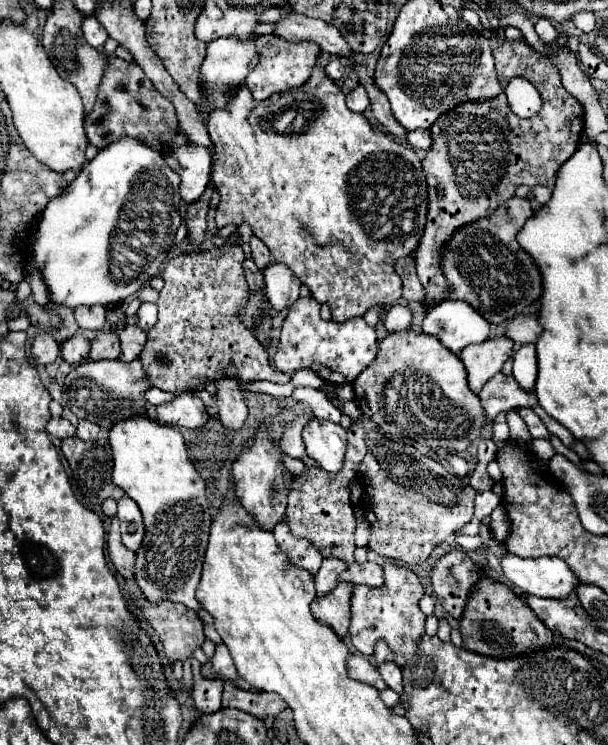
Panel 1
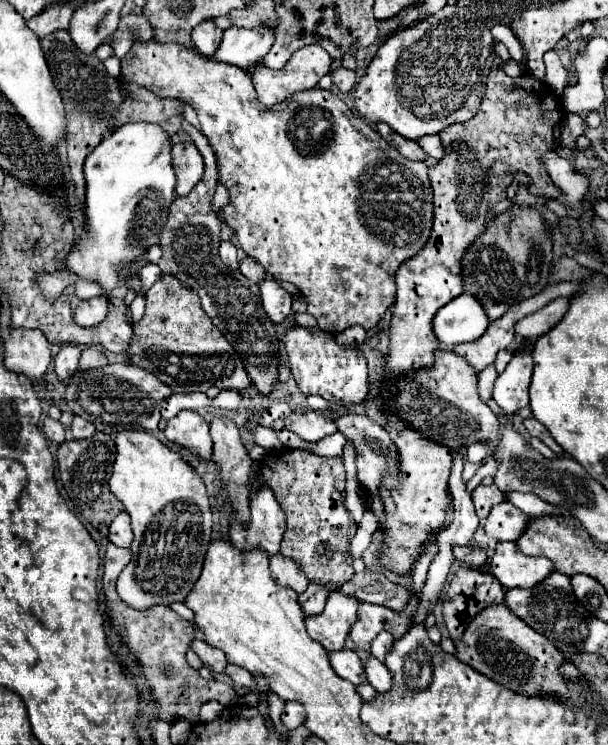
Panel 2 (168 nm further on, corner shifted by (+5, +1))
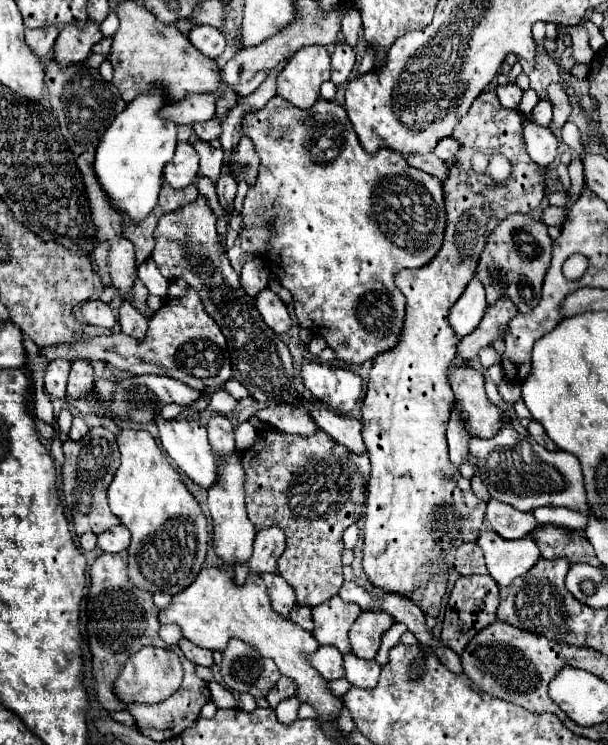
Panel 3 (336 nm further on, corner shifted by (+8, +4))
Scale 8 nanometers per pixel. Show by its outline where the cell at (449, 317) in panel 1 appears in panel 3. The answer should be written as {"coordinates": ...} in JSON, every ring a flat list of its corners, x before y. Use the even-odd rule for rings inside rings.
{"coordinates":[[474,277,468,283,462,297,450,309,450,325,460,339,470,335,476,329,476,325,480,323,486,307,488,307,488,303,486,303,484,285,480,283,480,279]]}

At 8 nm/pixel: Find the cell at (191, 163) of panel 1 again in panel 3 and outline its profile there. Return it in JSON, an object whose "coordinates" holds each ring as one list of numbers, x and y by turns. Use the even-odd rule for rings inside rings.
{"coordinates":[[178,143,172,161,164,167,164,177,174,189,190,185,198,175,198,153,192,143]]}

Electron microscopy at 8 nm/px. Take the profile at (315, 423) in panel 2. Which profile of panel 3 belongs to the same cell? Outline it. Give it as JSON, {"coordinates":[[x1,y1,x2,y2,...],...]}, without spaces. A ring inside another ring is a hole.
{"coordinates":[[272,405,272,407,258,411,255,416,262,423,268,423,274,429,280,429,284,433,308,437,308,435,314,435,318,431,316,423,306,413,306,409,302,409,298,405]]}

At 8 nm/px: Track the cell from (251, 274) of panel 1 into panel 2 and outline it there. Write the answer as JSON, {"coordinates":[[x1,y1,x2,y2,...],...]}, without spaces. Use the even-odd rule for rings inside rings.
{"coordinates":[[221,242,219,246,219,256,223,264,231,270,239,270,239,258,237,258,237,248,231,242]]}

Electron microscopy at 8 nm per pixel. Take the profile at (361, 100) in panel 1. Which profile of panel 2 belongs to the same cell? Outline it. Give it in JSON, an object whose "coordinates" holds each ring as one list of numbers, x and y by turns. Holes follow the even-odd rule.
{"coordinates":[[339,68,331,74,331,78,333,78,333,84,337,86,337,90,343,92,343,94,349,94,355,86,355,72,351,72,351,70]]}

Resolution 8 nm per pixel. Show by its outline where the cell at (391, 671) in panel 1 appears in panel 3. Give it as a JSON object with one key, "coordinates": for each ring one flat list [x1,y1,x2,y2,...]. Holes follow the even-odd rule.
{"coordinates":[[354,653,344,655,344,679,350,685,374,689,378,683,378,675,380,675,380,667,376,661,358,659]]}

